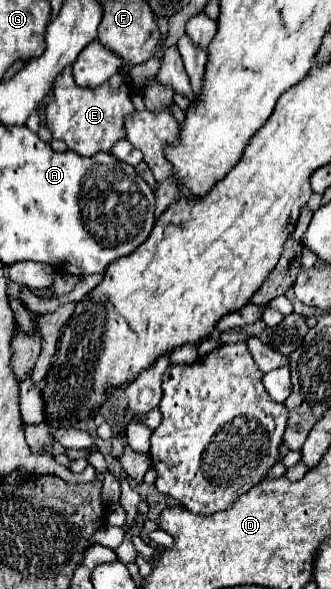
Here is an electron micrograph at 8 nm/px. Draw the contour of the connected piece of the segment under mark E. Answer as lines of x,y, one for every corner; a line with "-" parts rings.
65,67
55,81
55,99
47,105
45,125
53,131
55,139
67,143
67,147
83,157
91,157
97,151
111,151
111,147
125,137
125,117
135,113
131,101
131,87
123,75
115,75
109,83
97,89
83,89
75,83
71,67

